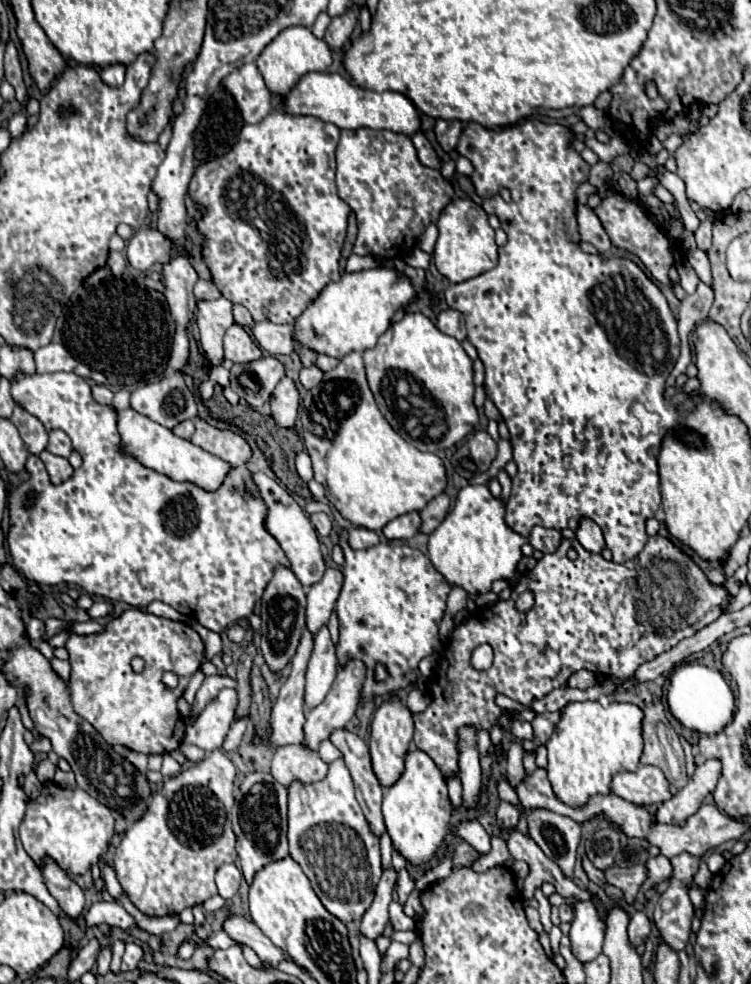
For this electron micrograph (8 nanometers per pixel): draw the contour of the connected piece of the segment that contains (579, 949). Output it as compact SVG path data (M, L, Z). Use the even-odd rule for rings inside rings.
M560 894L550 896L552 906L570 904L574 908L574 922L570 928L570 942L572 952L580 962L590 962L602 952L606 924L600 918L592 900L578 900L578 898L562 898Z

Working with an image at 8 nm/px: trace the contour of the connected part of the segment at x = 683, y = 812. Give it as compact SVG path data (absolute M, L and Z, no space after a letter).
M710 758L702 766L696 766L696 772L690 782L670 800L660 804L654 814L656 822L678 824L696 814L704 798L714 792L714 786L718 784L718 774L722 774L722 764L718 762L718 758Z

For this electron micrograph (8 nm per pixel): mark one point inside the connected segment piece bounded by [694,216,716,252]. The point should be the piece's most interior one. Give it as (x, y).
(703, 235)

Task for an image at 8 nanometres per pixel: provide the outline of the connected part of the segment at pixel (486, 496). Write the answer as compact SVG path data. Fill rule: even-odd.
M466 486L460 490L454 508L430 534L428 542L430 562L448 584L462 586L472 594L484 594L494 580L510 578L516 572L526 538L514 534L514 530L506 526L504 516L506 506L502 498L494 498L488 486Z

